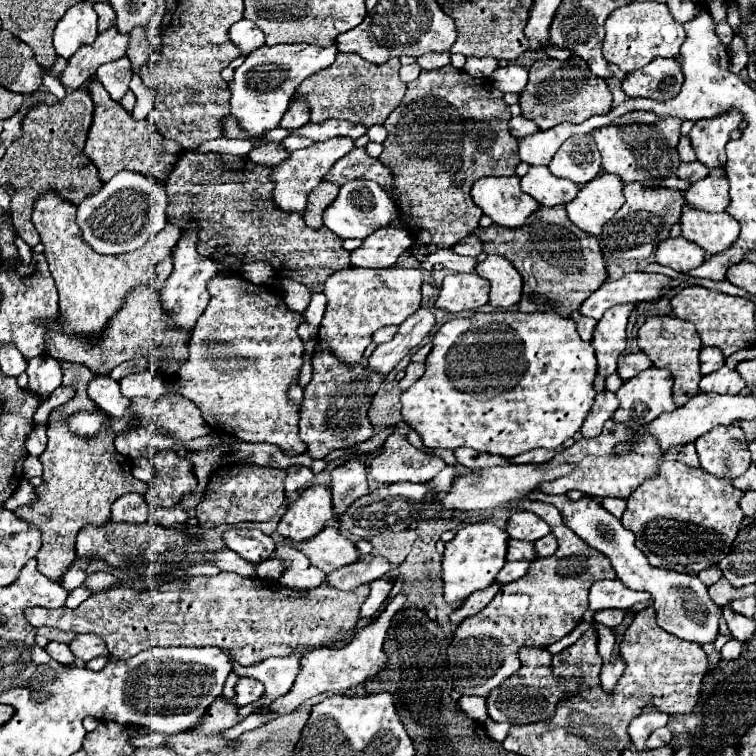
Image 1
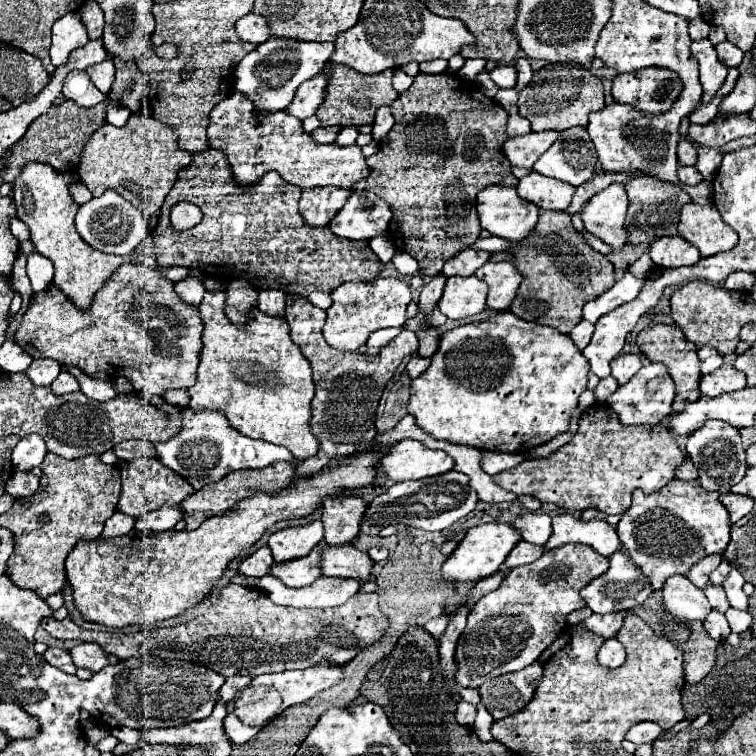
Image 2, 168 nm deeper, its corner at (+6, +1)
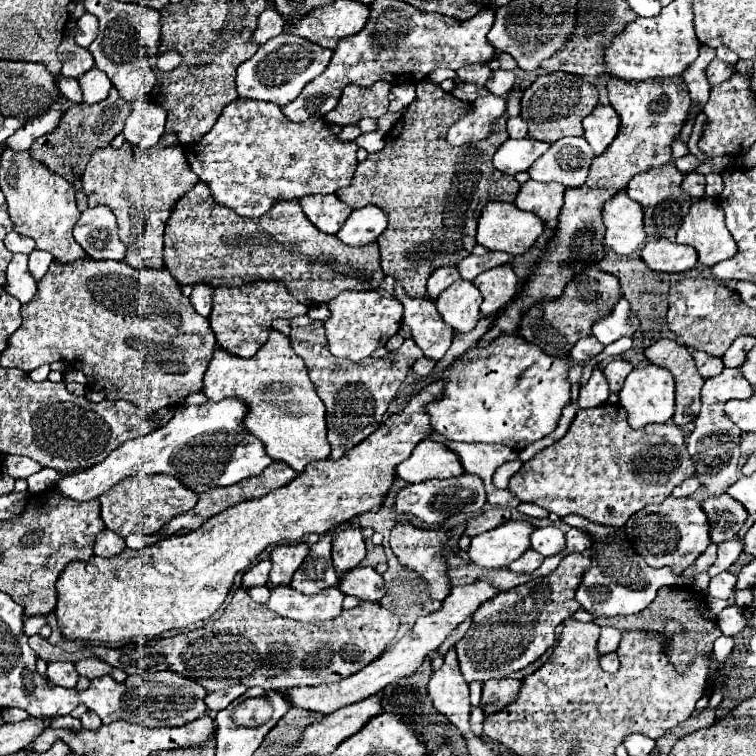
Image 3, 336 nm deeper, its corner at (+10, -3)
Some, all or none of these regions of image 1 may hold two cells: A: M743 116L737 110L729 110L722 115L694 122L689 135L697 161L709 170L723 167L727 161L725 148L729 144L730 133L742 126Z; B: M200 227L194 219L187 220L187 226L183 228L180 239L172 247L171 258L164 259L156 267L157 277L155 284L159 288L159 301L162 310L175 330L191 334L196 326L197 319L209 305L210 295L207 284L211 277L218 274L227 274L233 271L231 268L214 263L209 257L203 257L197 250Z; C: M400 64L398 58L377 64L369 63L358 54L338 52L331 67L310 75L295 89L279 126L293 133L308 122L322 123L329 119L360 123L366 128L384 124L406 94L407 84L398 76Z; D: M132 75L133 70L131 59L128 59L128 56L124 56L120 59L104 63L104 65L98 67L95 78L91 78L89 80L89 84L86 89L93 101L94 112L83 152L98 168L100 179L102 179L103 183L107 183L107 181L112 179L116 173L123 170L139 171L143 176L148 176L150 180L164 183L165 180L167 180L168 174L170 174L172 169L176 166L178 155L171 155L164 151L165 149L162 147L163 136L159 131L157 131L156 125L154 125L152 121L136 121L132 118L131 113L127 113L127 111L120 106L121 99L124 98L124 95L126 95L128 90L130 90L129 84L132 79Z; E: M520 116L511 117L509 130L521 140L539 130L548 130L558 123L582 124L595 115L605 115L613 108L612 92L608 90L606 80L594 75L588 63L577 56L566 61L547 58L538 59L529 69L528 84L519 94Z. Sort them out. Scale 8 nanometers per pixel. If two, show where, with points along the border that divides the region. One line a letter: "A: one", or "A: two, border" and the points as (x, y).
A: one
B: two, border (171, 258), (172, 270), (163, 284), (158, 287)
C: two, border (292, 101), (294, 99), (302, 99), (307, 104), (309, 121)
D: two, border (95, 78), (105, 91), (114, 100), (119, 102)
E: two, border (520, 114), (533, 120), (539, 129)

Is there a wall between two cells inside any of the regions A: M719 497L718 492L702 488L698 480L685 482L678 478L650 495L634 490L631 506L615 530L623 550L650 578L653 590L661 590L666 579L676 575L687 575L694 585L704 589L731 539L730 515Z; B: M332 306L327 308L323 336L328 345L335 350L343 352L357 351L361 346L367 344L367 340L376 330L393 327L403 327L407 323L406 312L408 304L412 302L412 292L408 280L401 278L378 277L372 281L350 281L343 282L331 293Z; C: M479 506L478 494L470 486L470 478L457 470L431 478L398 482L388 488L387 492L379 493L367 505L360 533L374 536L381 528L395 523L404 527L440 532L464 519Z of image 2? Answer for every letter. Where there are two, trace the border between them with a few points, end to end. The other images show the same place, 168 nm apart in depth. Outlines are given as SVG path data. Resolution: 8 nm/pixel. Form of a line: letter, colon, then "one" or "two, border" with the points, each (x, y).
A: two, border (722, 555), (720, 553), (705, 555), (687, 572), (687, 575)
B: one
C: one

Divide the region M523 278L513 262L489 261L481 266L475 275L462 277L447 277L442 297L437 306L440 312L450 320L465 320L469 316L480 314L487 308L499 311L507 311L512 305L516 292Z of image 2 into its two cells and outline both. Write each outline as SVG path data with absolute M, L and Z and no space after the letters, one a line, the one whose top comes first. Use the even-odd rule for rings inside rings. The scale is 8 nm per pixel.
M489 261L475 275L488 285L487 308L507 311L523 278L513 262Z
M476 275L447 277L437 306L450 320L465 320L487 309L488 285Z

